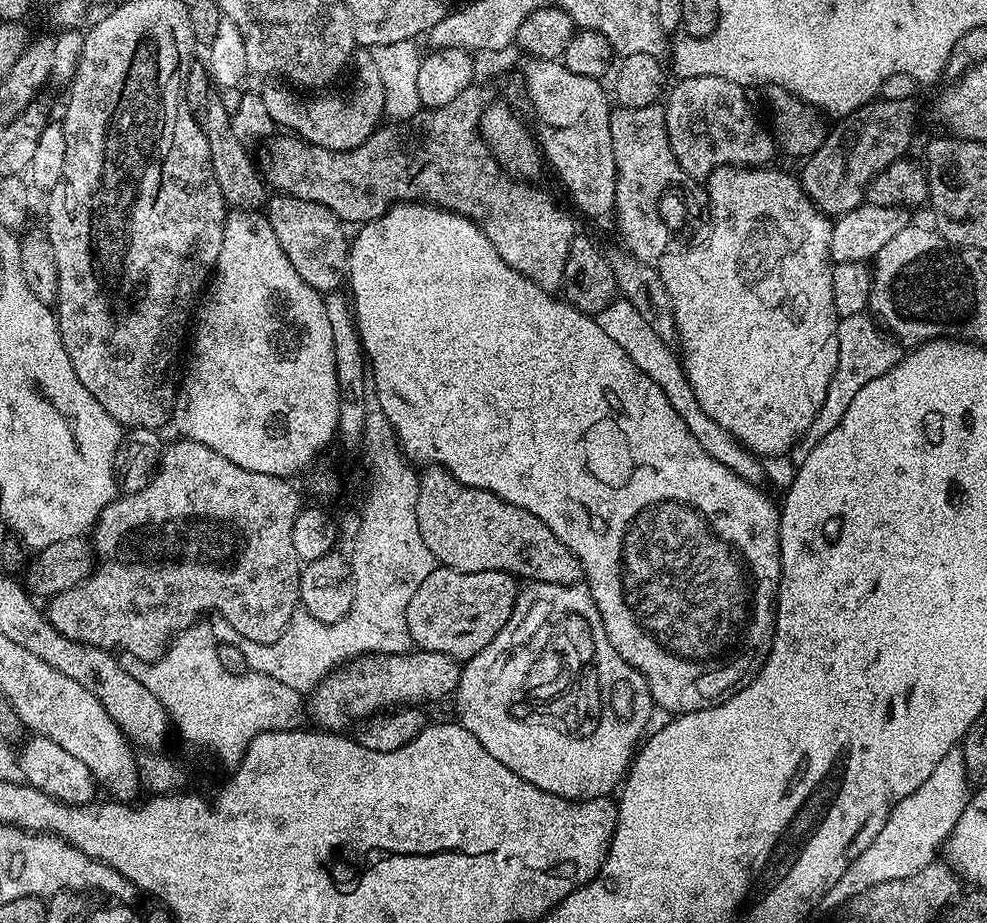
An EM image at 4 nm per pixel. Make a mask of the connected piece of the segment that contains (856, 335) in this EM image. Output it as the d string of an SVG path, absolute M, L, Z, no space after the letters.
M865 313L854 314L851 318L844 318L839 321L836 334L838 338L838 366L836 367L836 373L832 375L828 393L814 418L814 422L808 427L807 434L797 442L796 447L790 453L792 464L799 466L802 462L806 462L806 454L810 454L812 447L818 442L822 442L822 438L826 438L826 434L830 434L842 422L850 402L854 402L854 396L864 386L874 382L879 376L886 374L898 363L898 355L896 356L897 345L881 331L878 324L878 329L876 329L875 323L877 324L877 321L871 315Z

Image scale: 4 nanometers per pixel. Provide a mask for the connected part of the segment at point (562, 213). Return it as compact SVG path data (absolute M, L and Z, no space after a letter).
M452 106L434 108L417 115L411 122L400 122L392 126L396 128L381 127L361 148L349 152L331 152L322 146L314 146L307 140L301 140L295 134L277 135L267 145L267 183L273 189L276 187L277 193L328 207L348 226L363 226L371 220L379 220L393 204L401 202L423 202L442 208L445 212L465 216L478 225L482 234L490 238L490 242L494 242L494 250L498 250L506 266L518 270L518 274L534 282L534 286L538 286L543 292L559 293L564 286L570 242L574 242L578 234L578 228L572 221L573 213L567 207L564 209L550 193L536 188L540 186L514 180L502 171L500 163L488 149L488 143L480 135L477 117L455 112L456 110Z

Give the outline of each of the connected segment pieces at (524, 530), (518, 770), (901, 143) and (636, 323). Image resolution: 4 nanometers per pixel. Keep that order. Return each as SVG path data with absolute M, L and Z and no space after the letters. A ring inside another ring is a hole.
M428 466L419 477L416 517L422 542L437 565L456 572L509 572L538 584L580 584L580 563L572 551L534 514L508 504L492 492L466 488L445 468Z
M588 604L582 605L582 610L576 610L576 608L570 608L570 610L564 608L562 612L552 610L552 616L548 616L536 630L530 630L524 640L510 642L510 648L506 650L504 656L500 656L500 639L495 636L482 651L471 656L469 660L463 661L460 670L460 681L454 693L455 700L456 712L460 715L457 716L458 723L466 730L470 730L470 734L474 734L474 738L478 738L478 742L482 742L486 754L498 758L498 762L502 762L502 766L506 766L506 770L510 770L516 775L517 781L534 786L551 796L560 796L563 800L573 802L607 797L609 795L608 791L612 787L615 789L623 781L638 751L638 745L645 739L647 722L654 707L646 678L641 672L634 670L634 666L627 664L618 654L618 650L614 650L614 646L610 646L610 638L606 638L606 634L598 623L595 611ZM496 694L510 694L510 700L514 704L518 704L522 700L522 708L525 711L524 718L532 724L527 724L526 721L511 716L508 713L507 706L496 697Z
M877 99L851 121L853 124L845 132L838 133L833 140L832 137L825 139L821 148L803 161L804 169L798 172L798 179L817 210L829 218L839 218L855 211L865 203L872 181L894 161L903 160L909 155L908 147L916 136L916 112L910 105L908 100Z
M617 298L610 306L606 306L606 310L596 313L594 319L598 322L598 326L602 326L602 334L606 334L606 338L622 346L630 362L634 362L634 366L638 366L642 374L646 374L657 384L670 402L670 406L678 412L682 422L688 427L694 442L698 442L698 446L710 458L714 458L714 462L718 462L738 476L747 477L748 471L752 468L752 460L754 461L753 453L749 452L740 441L734 439L722 426L718 426L714 418L704 413L702 406L698 406L688 380L684 377L681 359L668 344L662 342L662 338L658 338L658 334L654 334L654 329L642 319L642 314L638 314L638 310L634 310L634 306L630 306L628 300Z

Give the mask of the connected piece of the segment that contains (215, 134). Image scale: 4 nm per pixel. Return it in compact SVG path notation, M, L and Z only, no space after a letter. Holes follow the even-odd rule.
M207 67L203 68L200 76L207 76L204 79L204 92L208 92L208 100L204 100L204 108L191 108L192 117L198 122L202 134L206 134L206 142L210 142L210 162L214 162L214 178L218 178L224 203L229 209L241 212L263 209L270 196L269 189L263 183L255 184L256 168L252 165L252 156L244 149L247 148L245 141L234 134L231 115L222 106L220 92L214 87ZM200 112L204 112L204 116L200 116Z

